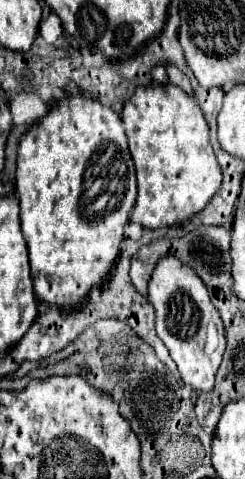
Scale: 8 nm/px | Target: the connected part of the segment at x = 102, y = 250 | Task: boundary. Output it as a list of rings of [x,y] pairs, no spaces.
[[[80,94],[54,104],[48,114],[20,138],[16,192],[36,298],[62,310],[82,308],[92,288],[104,286],[106,278],[112,274],[120,256],[124,228],[136,204],[134,162],[128,152],[128,138],[120,116],[102,100],[82,98]]]

